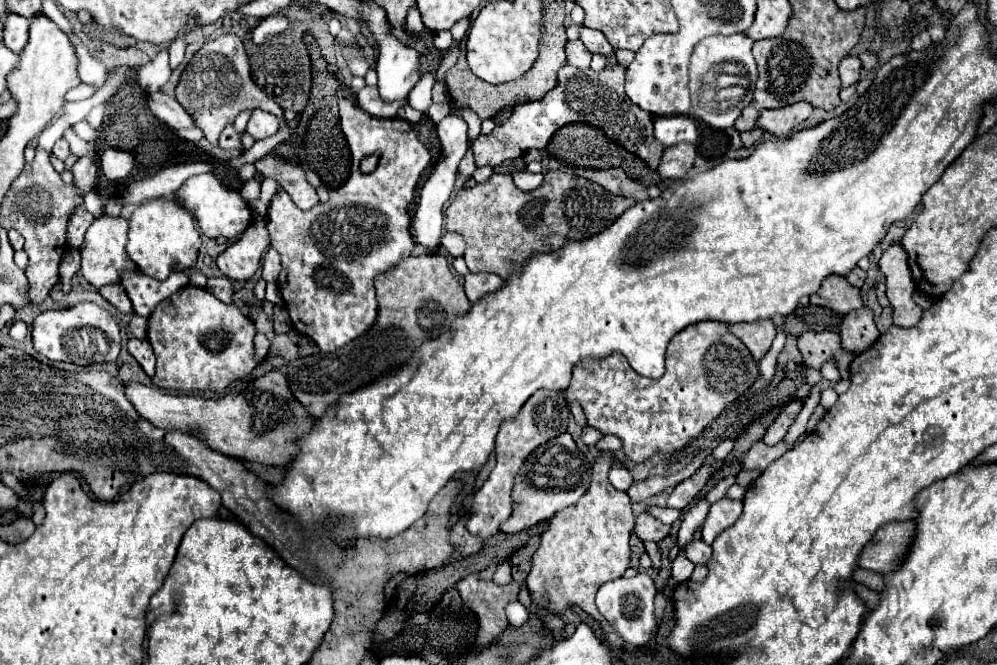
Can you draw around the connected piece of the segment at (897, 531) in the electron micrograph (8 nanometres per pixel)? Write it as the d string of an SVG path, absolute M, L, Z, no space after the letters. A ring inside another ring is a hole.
M895 521L879 527L875 537L863 547L857 565L877 573L889 573L905 555L915 535L913 521Z

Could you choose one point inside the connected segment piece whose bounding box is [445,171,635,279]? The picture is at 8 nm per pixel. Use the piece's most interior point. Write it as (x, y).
(502, 225)

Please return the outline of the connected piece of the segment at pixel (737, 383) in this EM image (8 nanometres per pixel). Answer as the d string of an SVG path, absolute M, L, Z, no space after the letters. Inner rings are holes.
M701 321L689 325L685 331L679 331L669 341L665 367L667 371L661 379L645 379L619 353L613 353L607 359L599 361L585 361L573 371L571 385L565 391L565 399L577 401L583 407L587 425L603 433L617 435L623 441L623 453L633 463L643 463L655 453L673 453L677 449L683 449L713 419L717 419L729 403L743 397L745 391L749 391L749 387L759 377L757 363L749 349L727 329L725 323L719 321Z

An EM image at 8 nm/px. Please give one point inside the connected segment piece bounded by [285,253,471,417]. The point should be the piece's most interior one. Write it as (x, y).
(417, 299)

